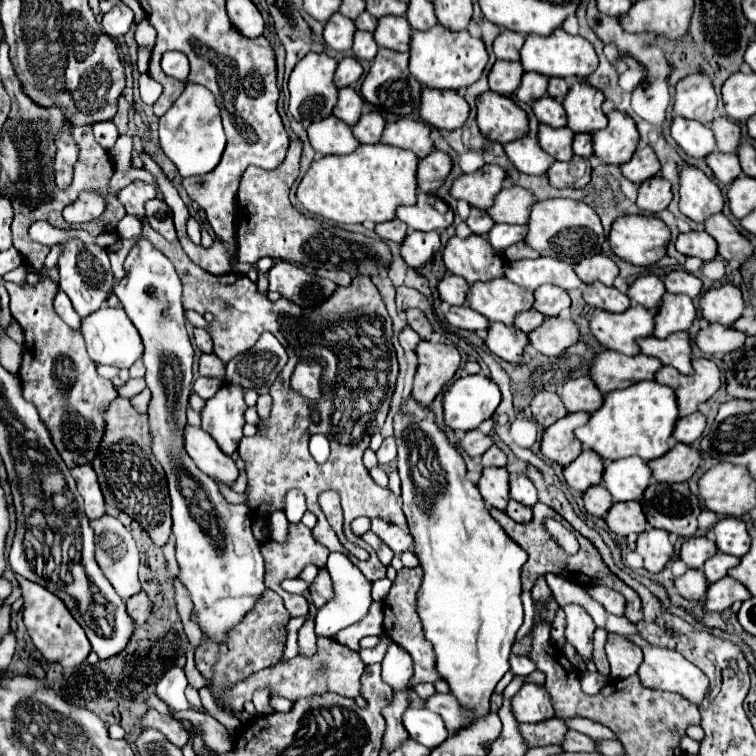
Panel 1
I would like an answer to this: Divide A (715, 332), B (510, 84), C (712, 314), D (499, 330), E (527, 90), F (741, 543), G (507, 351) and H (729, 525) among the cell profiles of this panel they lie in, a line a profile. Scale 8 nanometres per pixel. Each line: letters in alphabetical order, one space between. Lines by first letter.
A
B
C
D G
E
F H

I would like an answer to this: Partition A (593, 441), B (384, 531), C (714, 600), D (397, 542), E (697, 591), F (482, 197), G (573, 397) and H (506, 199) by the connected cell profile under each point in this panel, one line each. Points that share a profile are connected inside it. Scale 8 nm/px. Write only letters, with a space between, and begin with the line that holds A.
A
B D
C
E
F
G
H

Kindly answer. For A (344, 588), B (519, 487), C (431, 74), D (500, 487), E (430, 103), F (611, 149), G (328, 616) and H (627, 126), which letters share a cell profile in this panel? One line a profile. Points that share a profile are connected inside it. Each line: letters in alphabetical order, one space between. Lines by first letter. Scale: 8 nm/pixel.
A G
B
C
D
E
F H

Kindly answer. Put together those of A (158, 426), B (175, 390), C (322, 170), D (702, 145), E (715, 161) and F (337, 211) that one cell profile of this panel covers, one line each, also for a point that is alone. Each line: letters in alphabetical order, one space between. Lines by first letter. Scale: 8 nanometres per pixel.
A B
C F
D
E

